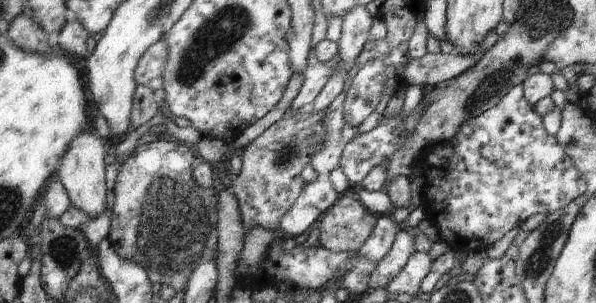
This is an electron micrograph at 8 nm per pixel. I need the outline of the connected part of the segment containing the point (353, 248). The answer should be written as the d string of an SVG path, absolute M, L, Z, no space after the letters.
M353 191L342 197L324 214L318 241L333 252L357 252L373 235L379 216L370 213Z

